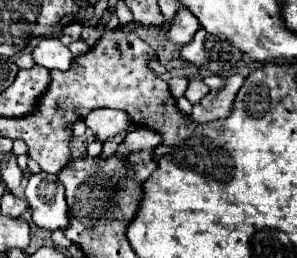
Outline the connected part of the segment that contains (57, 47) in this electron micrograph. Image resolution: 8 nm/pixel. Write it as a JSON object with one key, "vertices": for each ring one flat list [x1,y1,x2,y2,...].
{"vertices":[[43,38,31,56,35,64,47,70,69,70,73,62,71,50,59,38]]}

